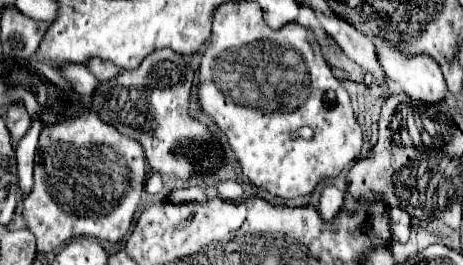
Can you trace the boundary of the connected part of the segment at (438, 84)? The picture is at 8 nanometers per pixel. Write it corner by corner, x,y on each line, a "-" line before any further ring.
374,39
378,61
390,81
414,101
438,105
446,99
446,81
432,57
410,57
382,39

